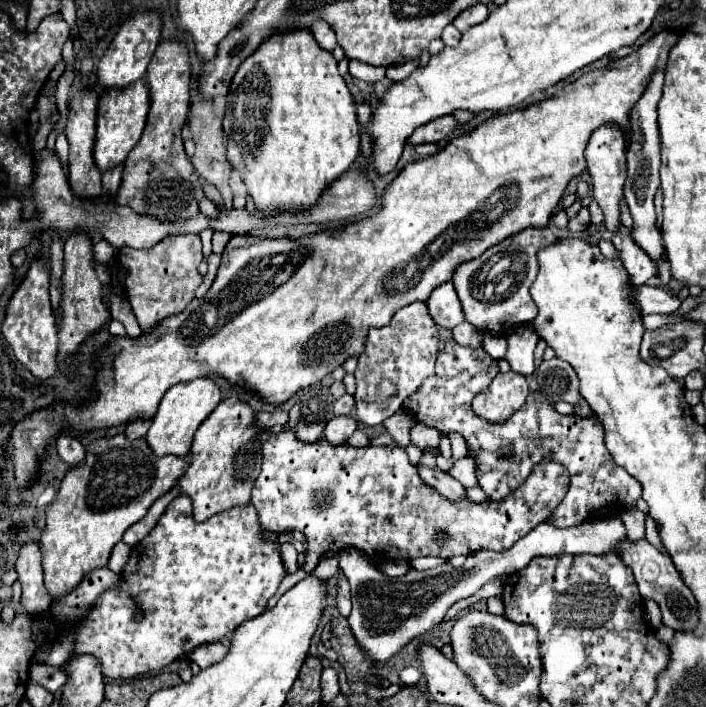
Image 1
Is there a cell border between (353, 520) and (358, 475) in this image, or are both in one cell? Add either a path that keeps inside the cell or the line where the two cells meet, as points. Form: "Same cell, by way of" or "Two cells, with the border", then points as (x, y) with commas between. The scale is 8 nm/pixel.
Same cell, by way of (341, 491)

